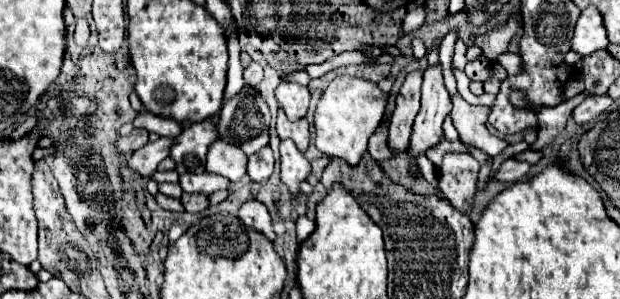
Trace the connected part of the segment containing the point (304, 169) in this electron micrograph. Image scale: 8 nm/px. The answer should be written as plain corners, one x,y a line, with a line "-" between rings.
284,140
280,144
280,160
282,160
282,164
280,164
282,182
288,186
292,200
294,200
300,194
300,182
304,182
310,174
310,162
290,140

